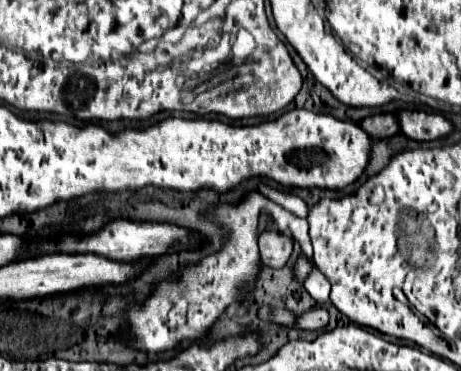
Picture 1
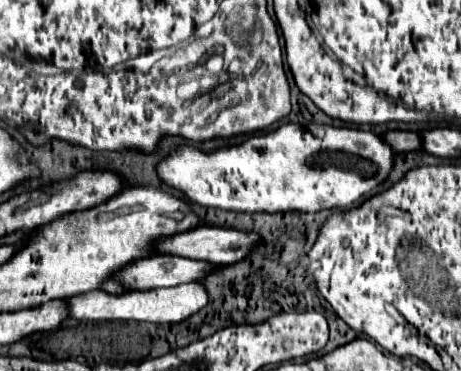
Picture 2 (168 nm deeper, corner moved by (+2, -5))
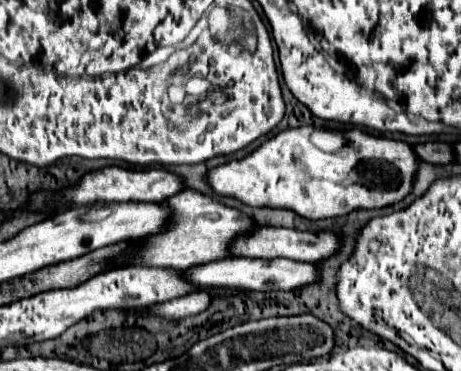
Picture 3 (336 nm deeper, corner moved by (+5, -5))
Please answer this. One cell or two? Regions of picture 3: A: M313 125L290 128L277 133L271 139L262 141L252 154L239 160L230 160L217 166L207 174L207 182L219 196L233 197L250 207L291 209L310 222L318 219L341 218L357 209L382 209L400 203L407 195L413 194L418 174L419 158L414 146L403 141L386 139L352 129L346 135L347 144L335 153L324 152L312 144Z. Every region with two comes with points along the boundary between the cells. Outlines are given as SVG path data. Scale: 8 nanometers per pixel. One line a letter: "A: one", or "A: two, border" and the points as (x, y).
A: one

